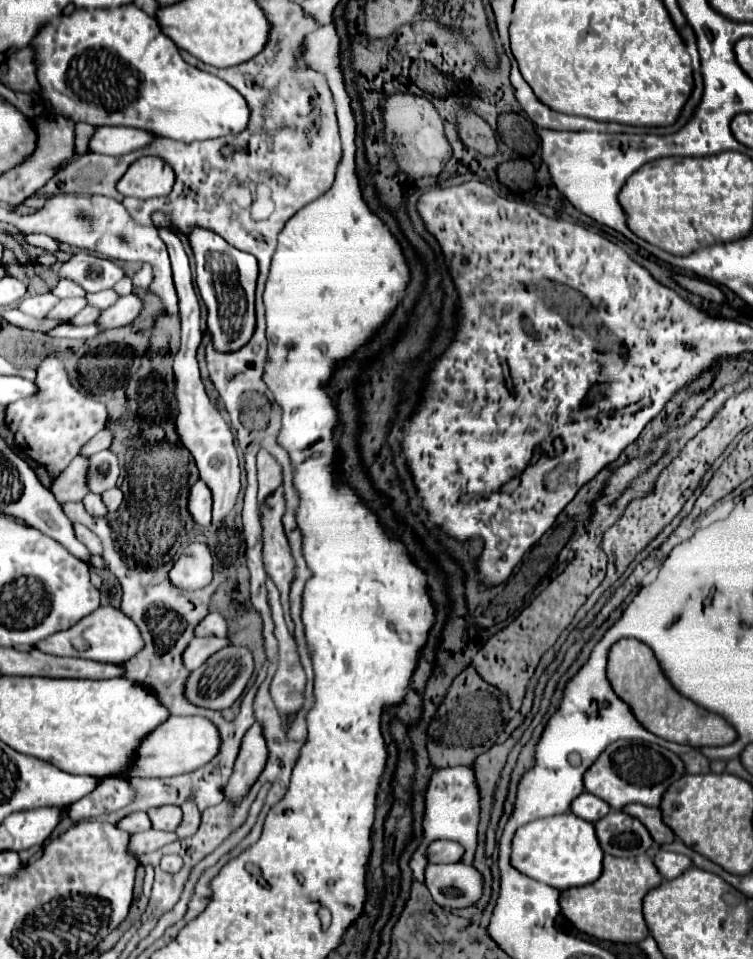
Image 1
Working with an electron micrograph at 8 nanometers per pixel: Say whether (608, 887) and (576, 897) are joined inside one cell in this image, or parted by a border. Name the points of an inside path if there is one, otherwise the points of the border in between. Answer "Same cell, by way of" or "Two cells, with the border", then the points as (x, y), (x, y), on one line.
Same cell, by way of (593, 896)

